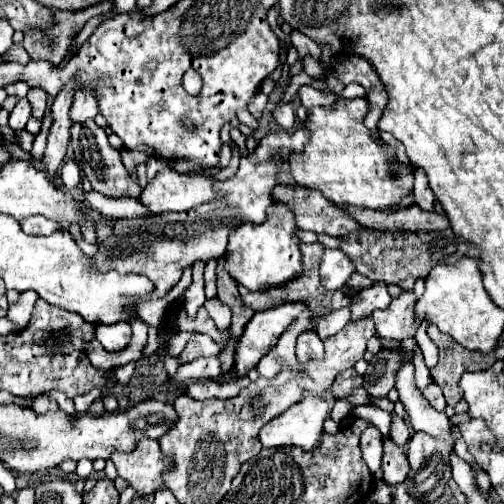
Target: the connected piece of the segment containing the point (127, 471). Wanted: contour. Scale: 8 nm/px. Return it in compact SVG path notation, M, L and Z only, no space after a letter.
M140 441L132 453L116 451L112 461L118 475L126 479L138 493L152 495L156 489L164 489L162 475L172 467L172 457L164 455L158 441Z

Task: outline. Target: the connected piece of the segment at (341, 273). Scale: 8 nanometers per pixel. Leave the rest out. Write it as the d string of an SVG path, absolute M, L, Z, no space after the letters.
M326 249L324 257L320 261L320 277L322 277L322 285L330 291L340 289L350 275L354 273L354 265L352 261L340 251L340 249Z

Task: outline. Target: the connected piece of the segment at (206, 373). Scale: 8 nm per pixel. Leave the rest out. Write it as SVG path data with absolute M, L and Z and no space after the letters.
M202 357L202 359L196 359L192 363L180 365L176 375L174 375L174 381L178 381L178 383L186 383L186 381L194 381L194 379L222 381L222 371L220 371L218 357Z

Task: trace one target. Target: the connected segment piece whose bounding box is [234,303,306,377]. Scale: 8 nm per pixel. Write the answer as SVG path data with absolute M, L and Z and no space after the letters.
M284 303L266 311L254 313L236 343L234 371L238 377L246 375L280 339L290 323L306 309L304 303Z

